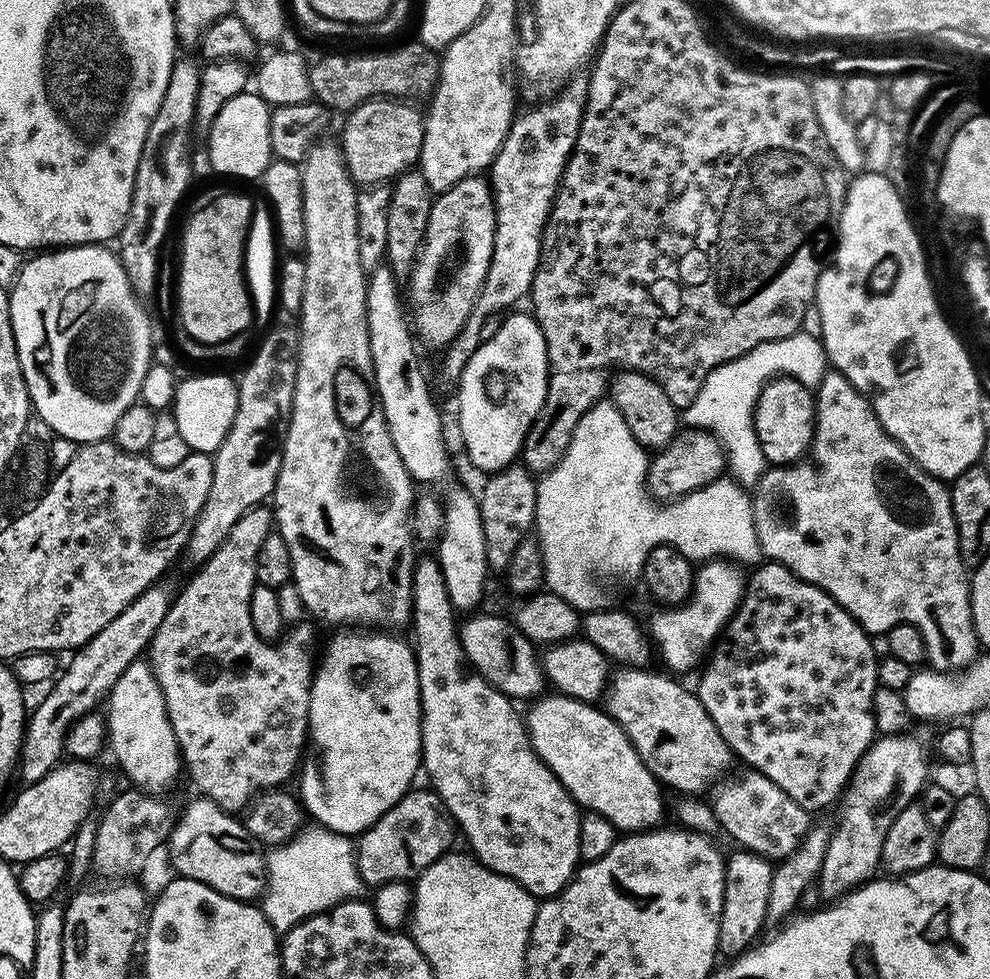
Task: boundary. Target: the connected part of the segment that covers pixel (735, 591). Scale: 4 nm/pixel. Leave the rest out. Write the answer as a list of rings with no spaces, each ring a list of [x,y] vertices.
[[[723,558],[703,563],[697,569],[688,600],[682,605],[658,610],[660,612],[651,618],[650,628],[648,626],[651,641],[659,652],[658,656],[670,668],[669,671],[686,672],[703,661],[704,655],[723,633],[744,596],[746,578],[741,572],[735,563]]]

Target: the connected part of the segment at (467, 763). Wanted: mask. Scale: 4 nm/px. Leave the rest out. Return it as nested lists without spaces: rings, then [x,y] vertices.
[[[417,559],[416,567],[412,570],[412,607],[410,609],[410,629],[412,628],[411,639],[414,641],[414,651],[416,654],[416,665],[418,666],[418,686],[420,687],[420,729],[422,730],[422,746],[420,754],[422,757],[422,768],[428,771],[428,780],[431,791],[439,794],[442,802],[448,807],[455,827],[459,829],[462,836],[468,839],[471,855],[479,863],[492,872],[497,872],[500,876],[509,876],[511,880],[516,880],[525,888],[531,896],[537,898],[551,898],[557,896],[559,892],[572,881],[576,875],[580,858],[580,822],[582,819],[581,809],[578,807],[572,795],[562,786],[562,782],[542,762],[542,758],[532,748],[532,739],[528,736],[528,725],[525,717],[516,713],[517,705],[509,697],[490,682],[481,678],[479,672],[470,670],[470,665],[464,647],[460,645],[460,633],[458,631],[457,609],[452,607],[452,599],[446,590],[444,575],[440,569],[439,559],[424,560]]]

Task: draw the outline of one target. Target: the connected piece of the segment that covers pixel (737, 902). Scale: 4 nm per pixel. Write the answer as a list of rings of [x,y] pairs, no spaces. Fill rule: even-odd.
[[[736,850],[725,863],[722,918],[718,930],[718,949],[721,957],[735,958],[748,951],[761,939],[760,931],[767,925],[767,904],[770,882],[773,881],[773,863],[757,852]]]

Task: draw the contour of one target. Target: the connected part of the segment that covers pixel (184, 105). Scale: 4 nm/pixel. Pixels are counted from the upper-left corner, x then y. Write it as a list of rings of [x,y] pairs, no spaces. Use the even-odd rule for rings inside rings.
[[[184,58],[177,59],[172,67],[162,106],[158,106],[158,114],[154,114],[154,122],[140,155],[130,214],[118,237],[120,265],[124,267],[124,273],[134,292],[138,292],[144,299],[148,299],[151,291],[157,289],[162,276],[157,269],[157,251],[164,222],[169,219],[170,213],[176,211],[181,198],[180,191],[190,186],[191,180],[188,179],[192,176],[192,160],[188,157],[188,151],[192,148],[191,137],[194,136],[195,102],[198,98],[201,69],[200,64],[196,65],[194,61]]]

